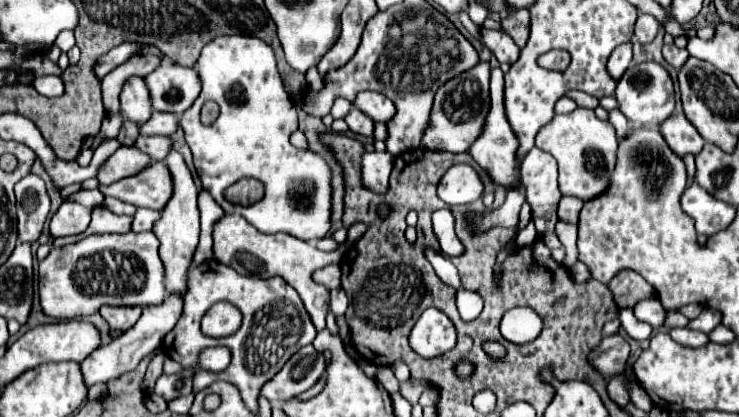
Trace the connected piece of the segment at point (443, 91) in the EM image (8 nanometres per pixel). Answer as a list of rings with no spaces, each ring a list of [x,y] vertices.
[[[480,62],[476,68],[446,82],[434,98],[430,128],[422,138],[422,148],[426,150],[446,150],[446,152],[466,152],[470,144],[480,136],[482,124],[490,110],[490,64]]]

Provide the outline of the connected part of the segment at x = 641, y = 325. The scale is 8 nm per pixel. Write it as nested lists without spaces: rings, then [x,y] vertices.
[[[624,308],[624,310],[620,312],[620,322],[622,322],[622,326],[626,328],[626,332],[628,332],[634,340],[646,340],[646,338],[650,338],[650,334],[652,334],[652,326],[646,324],[646,322],[640,322],[640,320],[634,316],[632,308]]]

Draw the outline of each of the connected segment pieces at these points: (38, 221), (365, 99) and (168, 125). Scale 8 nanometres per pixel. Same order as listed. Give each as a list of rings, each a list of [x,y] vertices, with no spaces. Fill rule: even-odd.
[[[36,174],[22,178],[14,190],[18,200],[18,240],[32,244],[42,234],[42,226],[50,212],[50,196],[44,180]]]
[[[360,92],[360,96],[356,98],[356,108],[368,114],[374,122],[384,122],[384,124],[390,122],[396,114],[394,102],[378,92]]]
[[[154,112],[148,124],[140,126],[142,136],[154,136],[154,134],[174,134],[178,130],[180,118],[170,112]]]

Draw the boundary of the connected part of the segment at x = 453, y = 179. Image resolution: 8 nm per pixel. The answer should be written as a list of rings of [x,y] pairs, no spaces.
[[[457,164],[447,170],[437,187],[437,195],[448,206],[470,204],[482,196],[484,184],[479,174],[468,164]]]

